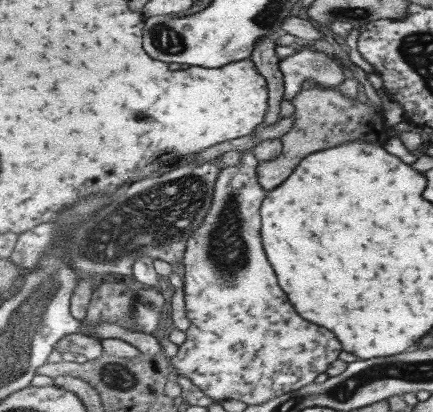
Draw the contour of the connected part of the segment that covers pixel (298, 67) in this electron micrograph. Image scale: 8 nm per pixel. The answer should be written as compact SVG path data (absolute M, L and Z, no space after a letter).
M308 47L297 49L298 52L282 59L279 65L285 77L285 101L292 101L309 86L338 90L344 79L350 77L330 51L312 51Z

